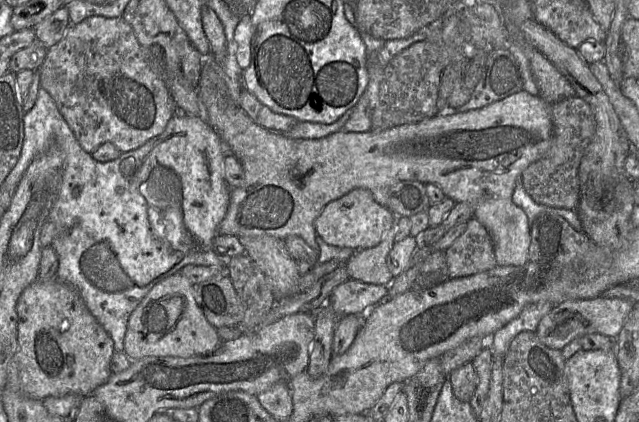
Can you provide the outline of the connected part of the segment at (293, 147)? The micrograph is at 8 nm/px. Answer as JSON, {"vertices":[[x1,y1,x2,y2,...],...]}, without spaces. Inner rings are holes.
{"vertices":[[201,82,201,85,197,87,197,90,198,90,198,95,199,95,200,101,201,101,201,103,203,104,203,106,205,108,205,121,219,135,221,141,224,144,224,147,225,147,225,155,226,155,226,150,228,152,230,152,241,163,241,165,243,167,243,170,244,170,244,181,243,181,243,183,239,187,235,187,235,188,232,188,230,190,230,197,229,197,229,204,228,204,227,213,226,213,225,217,224,217,224,219,222,220,222,222,219,224,218,234,233,235,233,236,237,236,237,237,268,235,268,236,273,236,273,237,283,239,283,240,286,239,289,236,298,236,298,237,301,237,310,247,312,247,314,250,316,250,318,252,319,247,318,247,318,244,317,244,317,233,316,233,316,229,315,229,315,220,321,214,322,210,325,208,325,206,327,204,329,204,330,202,332,202,334,200,337,200,337,199,341,198,342,196,344,196,345,194,347,194,348,192,350,192,353,189,364,188,364,189,369,190,372,193,372,196,373,196,374,200,377,203,385,206,386,201,387,201,387,193,388,193,389,188,392,185,394,185,395,183,399,182,399,181,409,180,409,181,419,181,419,182,422,182,424,184,425,183,433,183,433,184,437,185,439,188,441,188,441,190,445,194,445,197,449,197,452,200,454,200,455,202,467,203,470,206,472,206,472,208,473,208,473,217,475,217,478,221,480,221,486,227,486,229,489,231,489,233,491,235,493,245,494,245,494,252,495,252,495,258,496,258,497,265,499,265,499,266,524,266,525,264,528,263,528,252,529,252,529,246,530,246,530,241,531,241,530,222,528,220,527,215,523,211,523,209,520,208,519,206,517,206,516,204,514,204,514,202,512,201,512,196,513,196,513,191,515,189,517,178,522,177,523,171,530,164,532,164,533,162,536,162,536,161,540,160,541,158,543,158,546,155,546,153,548,152,548,150,550,149,550,146,551,146,551,143,552,143,553,123,552,123,552,117,551,117,551,103,549,103,549,102,545,101,544,99,542,99,539,95,532,95,532,94,528,93,527,91,520,91,520,92,515,93,515,94,513,94,513,95,511,95,511,96,509,96,509,97,507,97,505,99,502,99,500,101,492,103,492,104,490,104,488,106,485,106,483,108,475,109,475,110,467,111,467,112,446,111,444,113,438,113,437,115,435,115,433,117,424,119,424,120,416,122,416,123,404,124,404,125,392,127,392,128,385,129,385,130,369,130,367,132,338,131,338,132,335,132,335,133,333,133,331,135,328,135,326,137,319,138,319,139,298,140,298,139,290,139,290,138,286,137,283,133,270,131,270,130,267,130,267,129,257,125,237,105,233,104,231,101,224,98,220,93,216,92,213,89,212,86,203,86,203,83]]}

